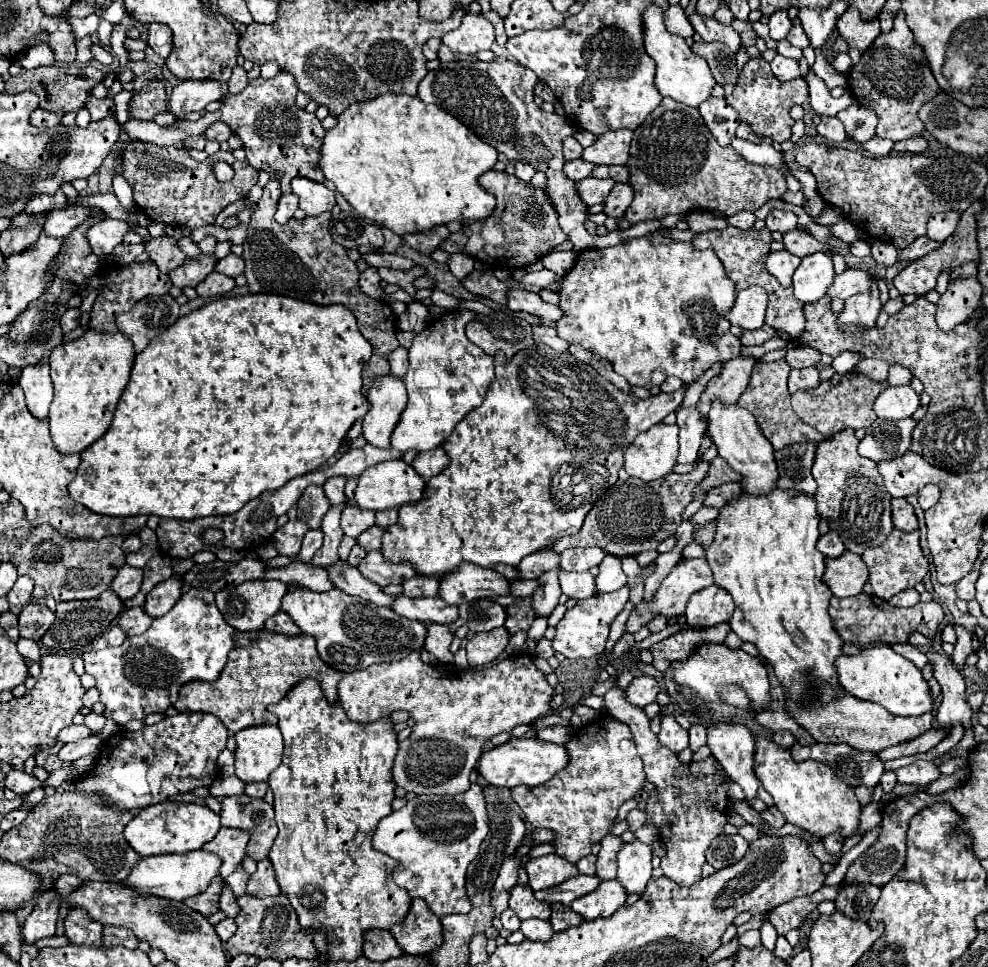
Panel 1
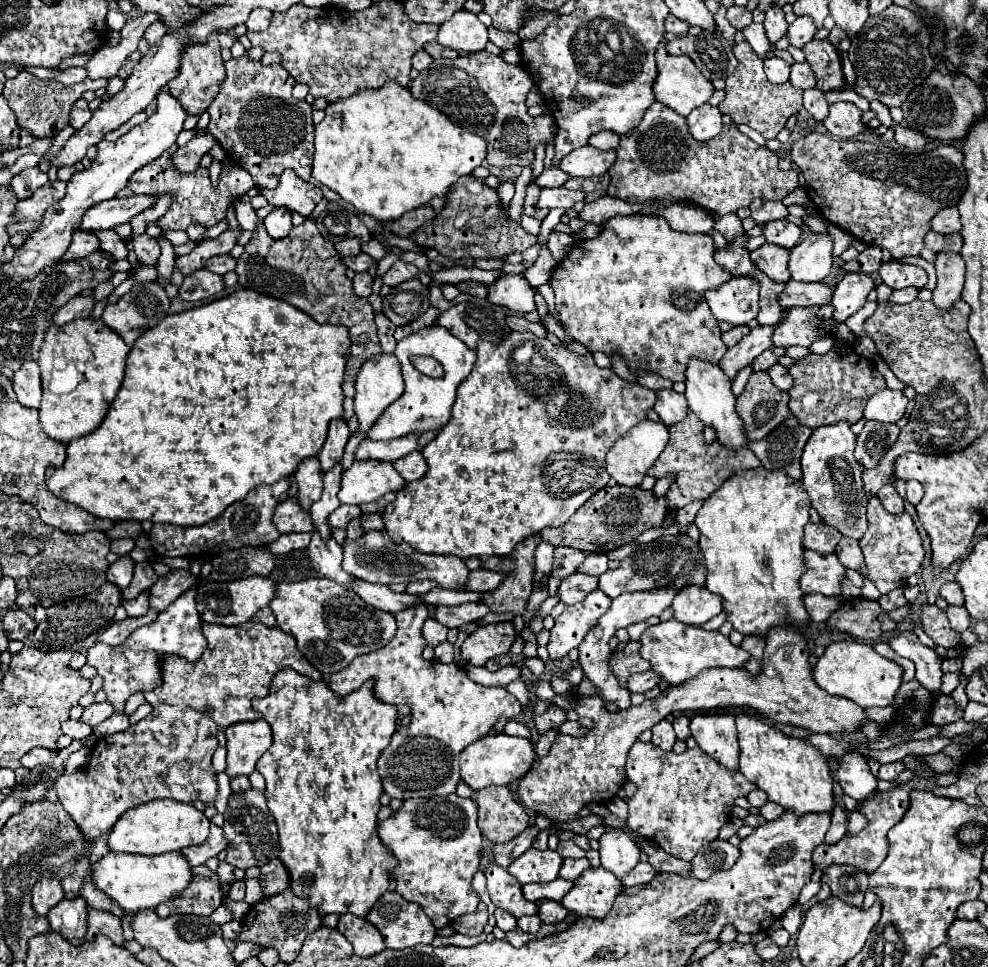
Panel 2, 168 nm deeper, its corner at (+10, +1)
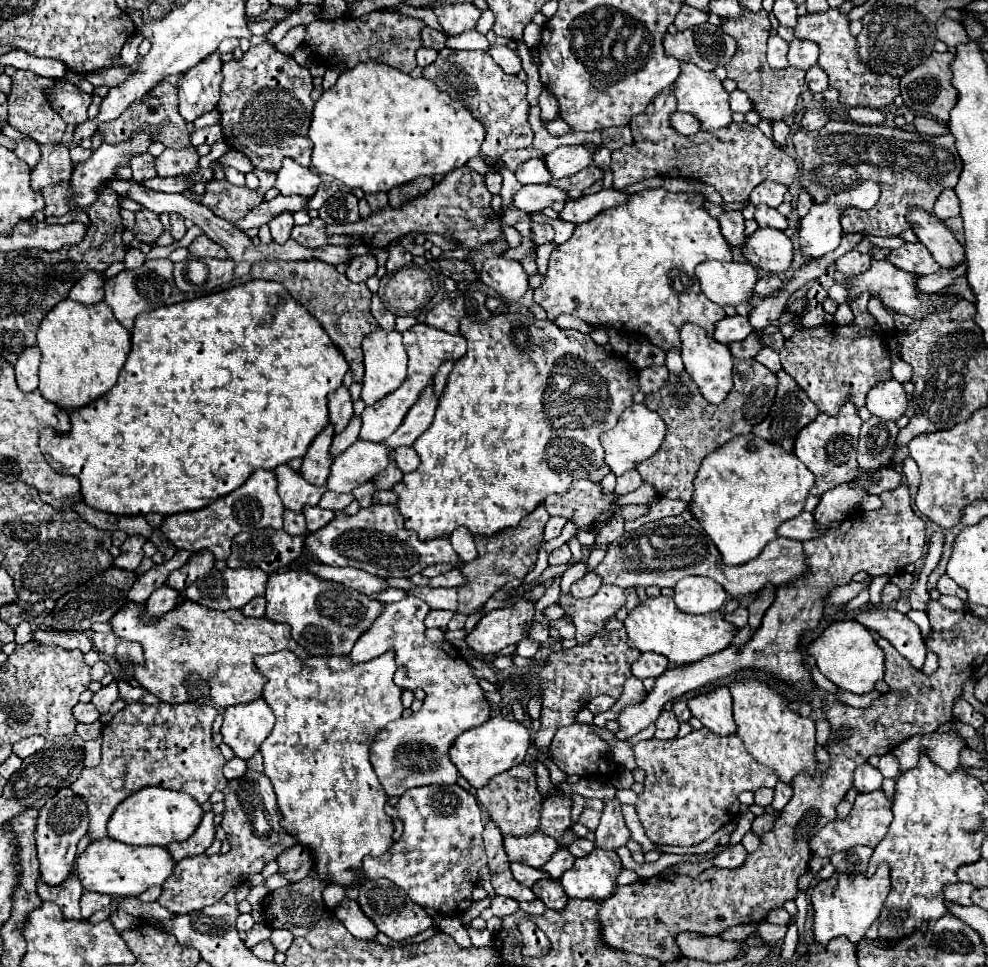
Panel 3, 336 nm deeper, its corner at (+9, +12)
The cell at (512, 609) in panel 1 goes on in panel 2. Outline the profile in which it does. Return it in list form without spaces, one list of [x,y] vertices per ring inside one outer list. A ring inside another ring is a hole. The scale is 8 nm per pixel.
[[[534,534],[534,536],[528,536],[526,540],[522,540],[516,550],[510,554],[510,556],[504,556],[504,558],[496,558],[496,556],[484,556],[482,558],[482,566],[486,570],[494,570],[494,572],[504,572],[508,574],[508,578],[492,592],[488,592],[490,596],[482,598],[484,604],[490,606],[490,610],[494,612],[516,612],[522,616],[526,614],[526,608],[528,608],[528,598],[532,594],[532,576],[534,576],[534,550],[536,546],[540,544],[540,534]]]

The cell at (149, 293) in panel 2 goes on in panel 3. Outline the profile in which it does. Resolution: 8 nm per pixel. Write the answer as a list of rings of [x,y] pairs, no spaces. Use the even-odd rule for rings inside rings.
[[[141,265],[137,269],[123,269],[121,273],[117,273],[115,277],[105,281],[105,303],[113,309],[117,321],[129,331],[133,329],[133,319],[139,313],[153,311],[153,309],[165,305],[165,299],[169,297],[169,293],[171,293],[171,285],[163,277],[149,271],[145,265]]]

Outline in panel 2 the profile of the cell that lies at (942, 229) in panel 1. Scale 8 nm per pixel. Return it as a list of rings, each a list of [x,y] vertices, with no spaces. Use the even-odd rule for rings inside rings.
[[[944,208],[940,210],[932,220],[930,220],[930,228],[936,234],[954,234],[960,232],[960,214],[958,208]]]

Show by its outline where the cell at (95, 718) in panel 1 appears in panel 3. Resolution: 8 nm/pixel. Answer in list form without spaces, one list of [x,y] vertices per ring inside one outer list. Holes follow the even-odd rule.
[[[117,681],[109,683],[107,687],[101,687],[95,695],[93,695],[93,705],[97,707],[99,713],[107,713],[109,707],[113,705],[113,701],[119,697],[119,689],[117,689]]]

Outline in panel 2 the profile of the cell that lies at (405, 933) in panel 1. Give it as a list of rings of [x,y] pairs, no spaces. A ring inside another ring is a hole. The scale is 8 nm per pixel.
[[[386,892],[366,916],[384,936],[386,948],[402,950],[416,944],[432,944],[436,928],[426,918],[422,906],[406,902],[396,892]]]

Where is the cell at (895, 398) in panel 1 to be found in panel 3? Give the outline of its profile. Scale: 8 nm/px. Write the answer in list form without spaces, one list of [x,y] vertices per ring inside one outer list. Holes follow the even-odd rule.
[[[889,379],[869,391],[865,407],[879,419],[897,421],[907,411],[907,393],[897,379]]]

